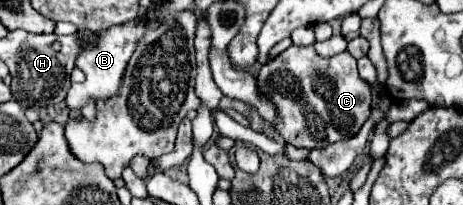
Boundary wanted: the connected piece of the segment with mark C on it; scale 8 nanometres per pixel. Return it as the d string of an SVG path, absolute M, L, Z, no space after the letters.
M290 45L276 55L276 59L262 65L256 87L276 107L274 129L294 147L322 149L330 143L354 137L372 107L370 85L360 79L356 59L348 51L334 57L320 57L314 47Z

